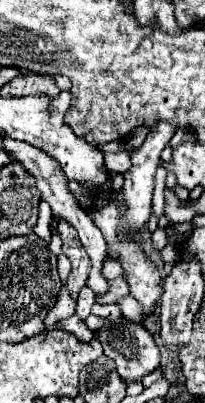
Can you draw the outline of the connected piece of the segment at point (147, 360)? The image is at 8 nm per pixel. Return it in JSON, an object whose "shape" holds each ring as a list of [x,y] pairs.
{"shape":[[[117,318],[117,320],[107,320],[105,328],[97,330],[97,338],[101,340],[103,348],[105,348],[105,356],[109,356],[117,370],[119,370],[119,376],[123,380],[139,380],[143,376],[147,376],[149,372],[153,372],[155,368],[159,368],[159,360],[161,360],[161,354],[159,354],[159,348],[153,340],[153,336],[141,326],[141,324],[133,324],[129,322],[127,318]]]}

